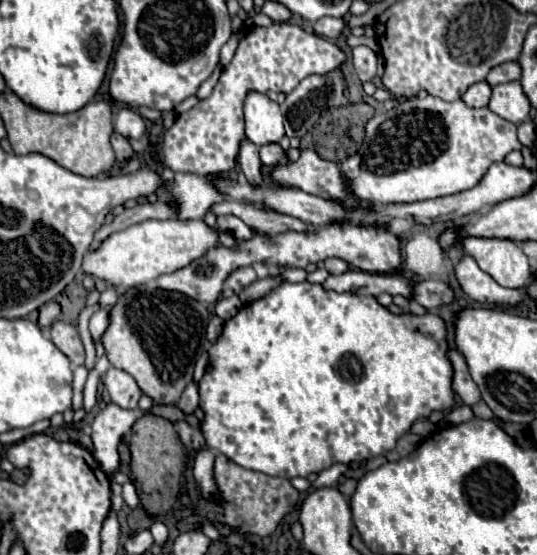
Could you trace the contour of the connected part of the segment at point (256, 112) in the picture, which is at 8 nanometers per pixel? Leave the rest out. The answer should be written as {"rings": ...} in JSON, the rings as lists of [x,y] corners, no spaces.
{"rings":[[[251,90],[245,96],[245,136],[257,146],[279,142],[285,134],[279,104],[273,102],[267,94]]]}

